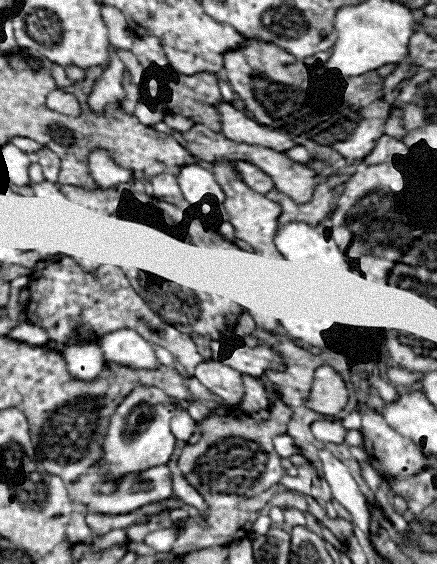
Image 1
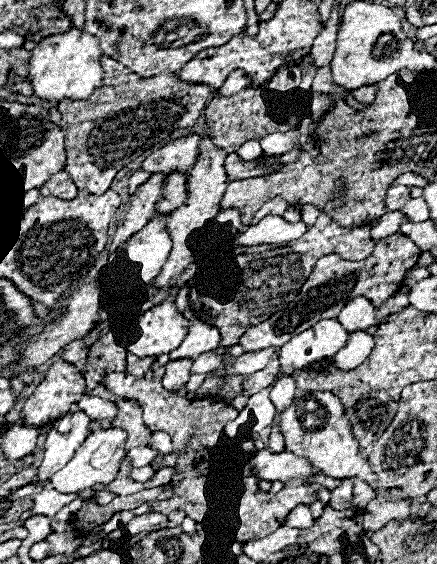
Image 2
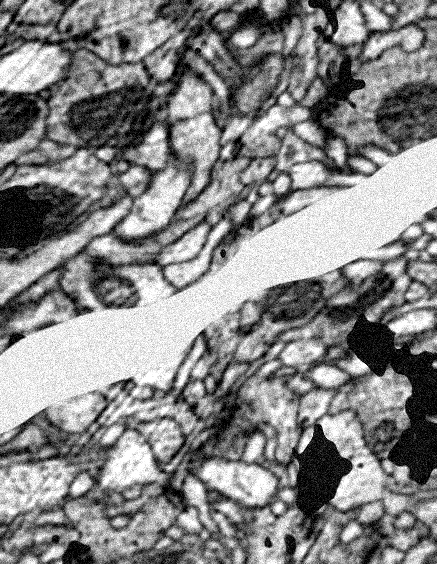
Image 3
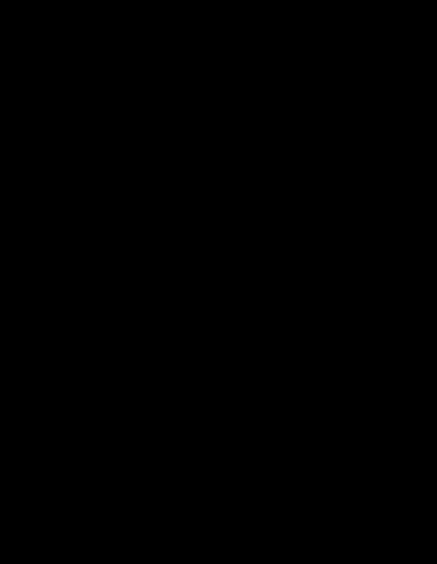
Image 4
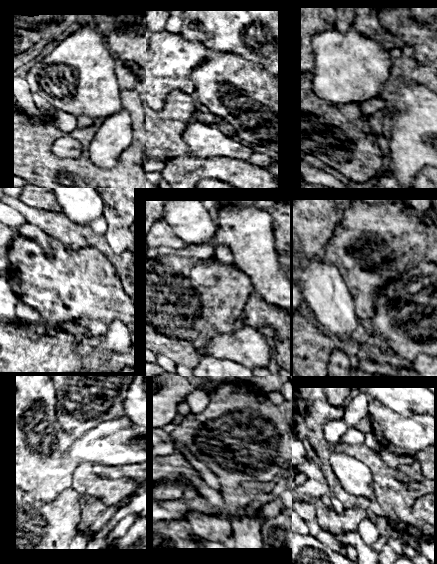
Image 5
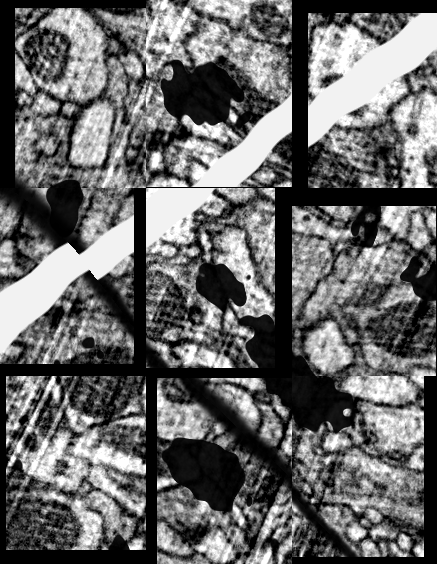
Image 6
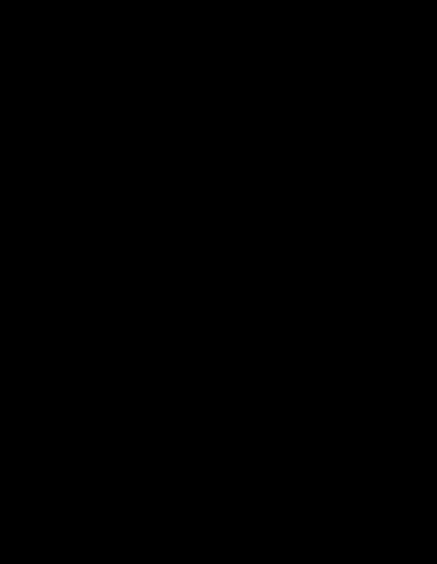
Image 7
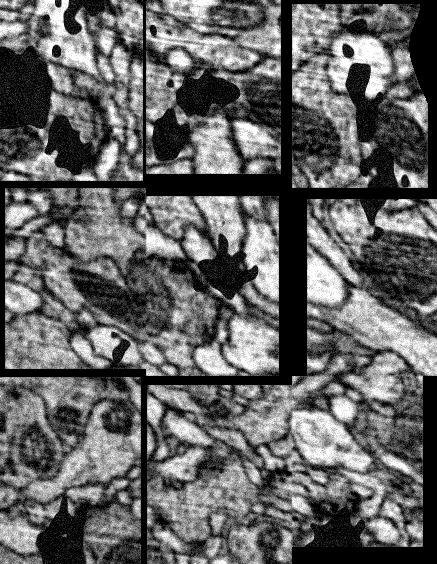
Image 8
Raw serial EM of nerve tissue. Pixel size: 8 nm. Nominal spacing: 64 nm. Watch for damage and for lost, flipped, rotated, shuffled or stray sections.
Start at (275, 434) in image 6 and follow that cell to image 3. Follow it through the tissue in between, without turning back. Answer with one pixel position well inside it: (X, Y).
(194, 390)

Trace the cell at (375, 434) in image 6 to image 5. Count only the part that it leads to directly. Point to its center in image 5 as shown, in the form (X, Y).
(404, 436)

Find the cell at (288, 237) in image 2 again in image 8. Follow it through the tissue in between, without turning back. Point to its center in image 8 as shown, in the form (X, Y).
(147, 243)

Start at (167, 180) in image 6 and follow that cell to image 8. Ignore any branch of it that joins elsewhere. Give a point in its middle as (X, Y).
(199, 249)

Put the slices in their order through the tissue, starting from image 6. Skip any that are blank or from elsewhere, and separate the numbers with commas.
6, 5, 1, 2, 8, 3

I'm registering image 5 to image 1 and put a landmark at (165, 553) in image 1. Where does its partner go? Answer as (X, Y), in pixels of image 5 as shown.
(165, 503)

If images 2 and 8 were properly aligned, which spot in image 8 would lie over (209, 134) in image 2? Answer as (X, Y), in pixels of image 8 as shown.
(213, 118)

